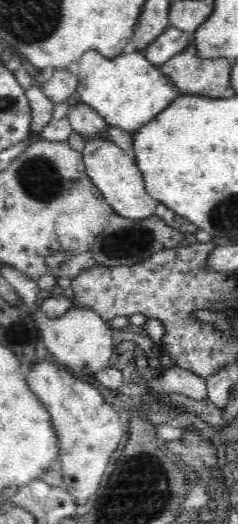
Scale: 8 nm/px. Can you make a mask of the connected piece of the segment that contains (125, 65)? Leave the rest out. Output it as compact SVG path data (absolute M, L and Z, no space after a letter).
M169 26L163 34L155 38L144 50L126 50L119 54L119 56L115 56L115 58L105 58L96 50L88 50L74 67L78 75L78 88L76 91L80 94L82 102L85 105L89 105L93 110L96 110L96 114L99 114L109 127L117 127L125 130L125 133L137 135L138 129L152 122L180 94L177 86L170 81L169 77L160 71L159 66L165 64L167 60L171 60L181 50L185 50L192 42L192 39L193 33Z

